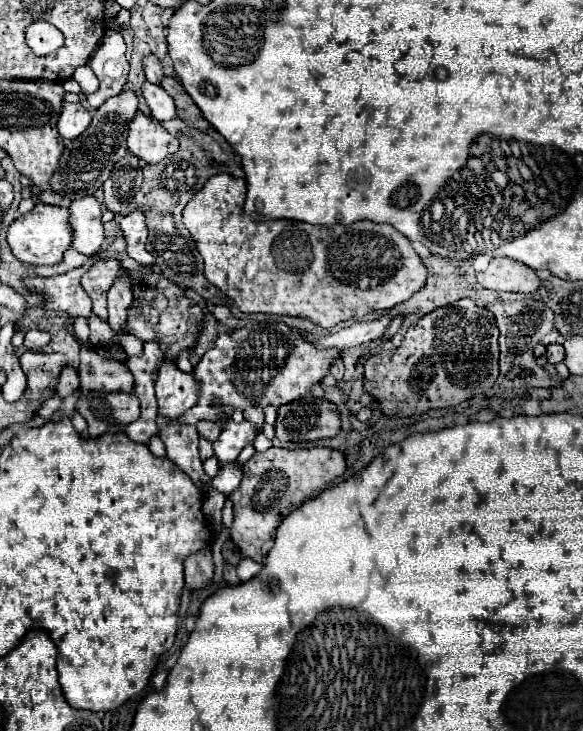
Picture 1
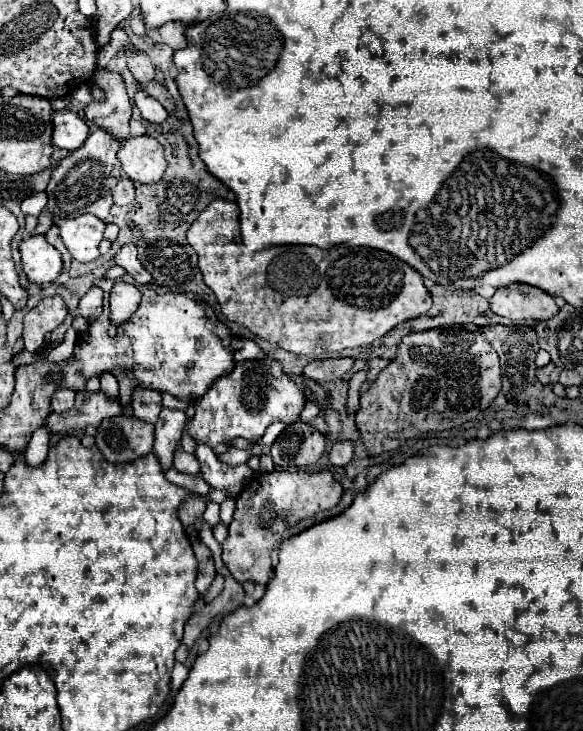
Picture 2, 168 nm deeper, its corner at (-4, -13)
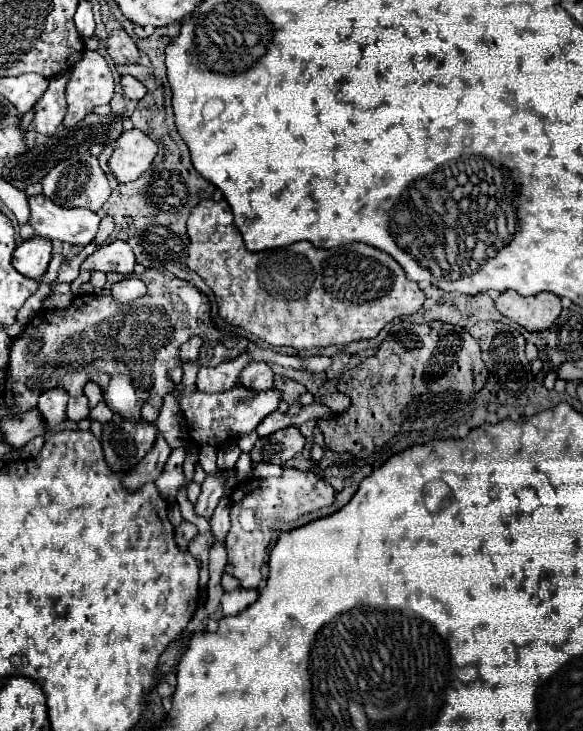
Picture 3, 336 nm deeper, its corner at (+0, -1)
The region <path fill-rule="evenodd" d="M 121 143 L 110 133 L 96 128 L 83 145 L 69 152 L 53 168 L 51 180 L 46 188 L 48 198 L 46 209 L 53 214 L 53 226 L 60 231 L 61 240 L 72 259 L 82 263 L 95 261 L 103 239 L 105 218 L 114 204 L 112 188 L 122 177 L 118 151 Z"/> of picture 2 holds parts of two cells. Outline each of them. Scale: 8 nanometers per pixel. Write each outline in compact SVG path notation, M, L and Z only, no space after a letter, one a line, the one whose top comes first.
M96 128L89 134L83 145L69 152L53 168L51 180L46 188L48 198L46 209L59 218L75 218L80 215L95 215L105 220L114 204L112 188L122 177L118 151L121 143L114 140L110 133Z
M85 214L75 218L53 216L52 222L60 231L61 240L72 259L88 263L99 257L99 245L106 224L104 220Z

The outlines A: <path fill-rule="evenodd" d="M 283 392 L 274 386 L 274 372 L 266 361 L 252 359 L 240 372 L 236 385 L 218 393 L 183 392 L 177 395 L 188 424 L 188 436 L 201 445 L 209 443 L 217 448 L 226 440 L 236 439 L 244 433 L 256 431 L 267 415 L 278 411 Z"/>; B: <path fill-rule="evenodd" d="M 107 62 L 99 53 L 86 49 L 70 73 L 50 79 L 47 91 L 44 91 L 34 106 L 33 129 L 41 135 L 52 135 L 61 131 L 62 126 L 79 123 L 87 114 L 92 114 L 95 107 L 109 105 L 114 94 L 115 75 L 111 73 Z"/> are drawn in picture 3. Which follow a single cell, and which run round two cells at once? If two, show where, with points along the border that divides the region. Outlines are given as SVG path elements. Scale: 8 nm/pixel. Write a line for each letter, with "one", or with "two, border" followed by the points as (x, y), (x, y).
A: two, border (236, 384), (242, 384), (253, 390), (267, 390), (274, 386)
B: two, border (70, 73), (65, 86), (66, 114), (63, 119), (64, 125)

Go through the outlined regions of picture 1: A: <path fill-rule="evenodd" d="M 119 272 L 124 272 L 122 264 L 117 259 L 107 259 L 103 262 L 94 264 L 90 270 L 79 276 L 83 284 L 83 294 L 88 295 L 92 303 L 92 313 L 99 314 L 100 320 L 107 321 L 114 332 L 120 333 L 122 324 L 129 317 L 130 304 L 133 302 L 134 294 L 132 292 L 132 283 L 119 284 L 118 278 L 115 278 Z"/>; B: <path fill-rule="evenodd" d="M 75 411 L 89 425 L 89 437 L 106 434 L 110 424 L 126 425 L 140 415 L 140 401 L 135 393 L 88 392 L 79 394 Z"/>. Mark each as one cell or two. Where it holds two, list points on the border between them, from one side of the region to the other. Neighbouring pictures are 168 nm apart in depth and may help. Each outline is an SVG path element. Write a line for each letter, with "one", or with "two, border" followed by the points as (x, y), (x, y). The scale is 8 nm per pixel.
A: two, border (117, 281), (107, 290), (106, 320)
B: one

